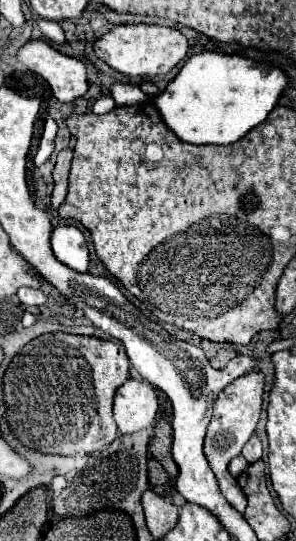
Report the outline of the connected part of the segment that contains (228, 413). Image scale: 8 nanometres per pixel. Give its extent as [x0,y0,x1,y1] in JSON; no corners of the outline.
[205,371,263,513]

